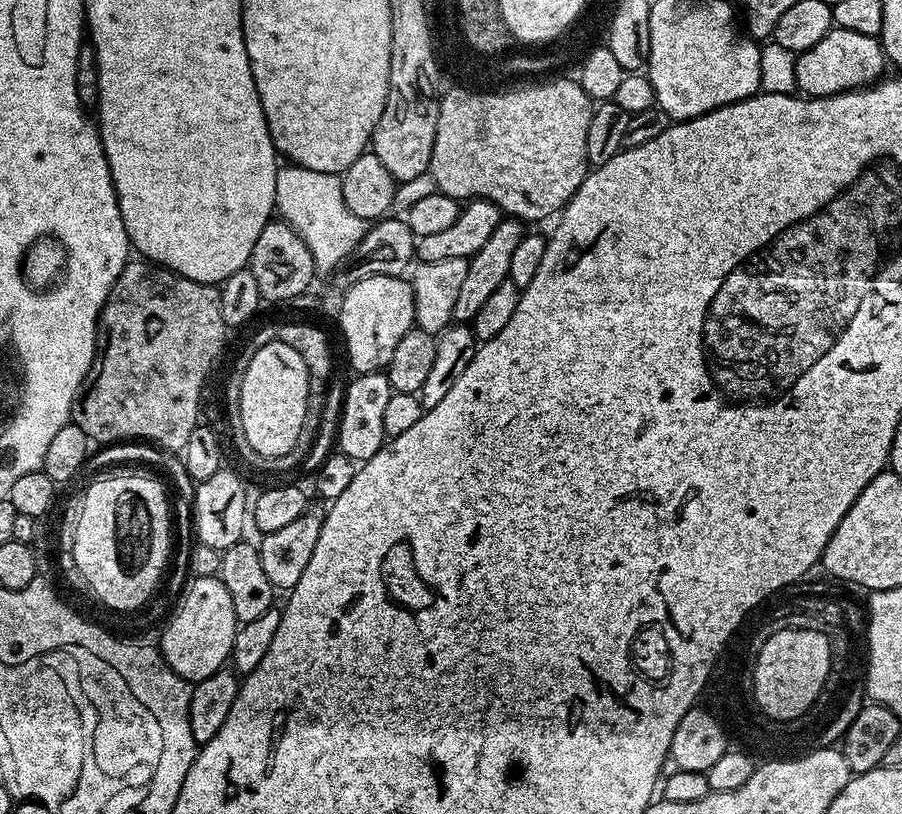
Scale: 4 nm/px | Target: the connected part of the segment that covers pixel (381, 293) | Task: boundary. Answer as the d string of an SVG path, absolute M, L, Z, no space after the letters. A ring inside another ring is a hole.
M364 276L347 289L340 304L340 328L348 347L353 373L378 372L387 369L394 346L416 322L414 290L404 276Z

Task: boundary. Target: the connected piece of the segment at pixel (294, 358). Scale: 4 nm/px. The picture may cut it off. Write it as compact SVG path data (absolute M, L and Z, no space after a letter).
M272 338L256 353L249 355L249 366L241 386L241 422L246 442L252 447L257 457L276 459L279 455L290 453L296 446L298 434L302 434L302 426L306 422L306 402L308 392L308 371L306 362L291 346L286 346L279 338Z

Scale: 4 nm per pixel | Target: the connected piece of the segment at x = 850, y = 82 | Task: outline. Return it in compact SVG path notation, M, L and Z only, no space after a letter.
M834 26L822 42L796 56L796 88L807 97L851 92L877 83L885 75L884 66L886 57L877 37Z

